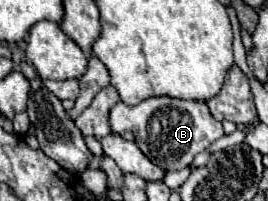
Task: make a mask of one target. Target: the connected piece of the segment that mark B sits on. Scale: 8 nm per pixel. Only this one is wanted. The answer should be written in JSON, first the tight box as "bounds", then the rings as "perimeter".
{"bounds":[110,98,224,170],"perimeter":[[[148,98],[136,106],[118,102],[110,110],[110,124],[114,132],[130,130],[136,136],[138,148],[146,158],[162,170],[182,170],[190,166],[198,152],[204,152],[214,140],[224,136],[222,124],[210,116],[206,102],[176,100],[176,98]]]}

